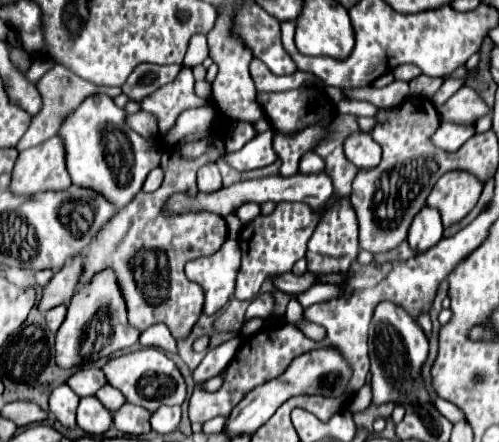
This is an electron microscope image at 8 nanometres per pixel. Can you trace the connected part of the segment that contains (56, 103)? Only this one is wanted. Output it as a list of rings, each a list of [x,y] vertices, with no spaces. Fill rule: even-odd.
[[[56,64],[54,68],[50,68],[50,70],[38,80],[36,86],[38,86],[38,92],[42,94],[42,110],[40,110],[36,116],[32,116],[30,128],[28,128],[26,134],[20,138],[20,142],[18,142],[18,146],[16,146],[20,152],[26,150],[26,148],[32,148],[32,146],[38,146],[38,144],[46,142],[48,138],[56,136],[58,130],[60,130],[60,124],[66,120],[66,116],[68,116],[78,104],[82,104],[84,98],[94,96],[94,94],[106,94],[106,96],[110,96],[110,98],[116,98],[116,96],[122,92],[120,88],[96,86],[96,84],[92,84],[92,82],[88,82],[88,80],[82,80],[82,78],[76,76],[74,72],[70,72],[68,68],[62,68],[62,66],[58,66],[58,64]]]

